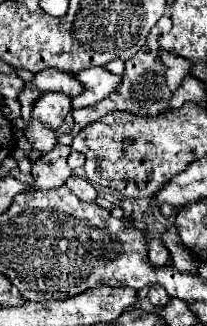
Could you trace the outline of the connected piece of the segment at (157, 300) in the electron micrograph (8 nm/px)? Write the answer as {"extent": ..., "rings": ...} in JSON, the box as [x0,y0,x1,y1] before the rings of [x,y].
{"extent":[148,285,170,307],"rings":[[[154,285],[150,287],[148,299],[150,299],[150,303],[152,303],[154,307],[162,307],[162,305],[168,305],[168,301],[170,301],[168,293],[164,293],[164,289],[160,289],[160,287],[154,287]]]}

